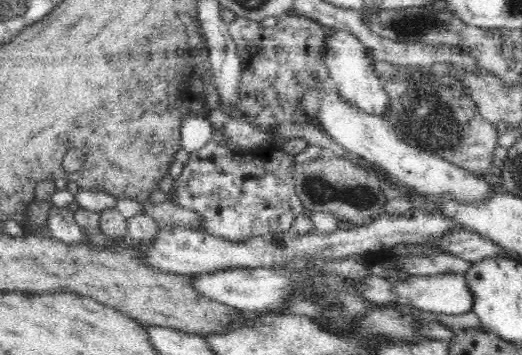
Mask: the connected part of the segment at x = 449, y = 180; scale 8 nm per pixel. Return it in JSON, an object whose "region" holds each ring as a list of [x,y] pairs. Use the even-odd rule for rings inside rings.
{"region":[[[330,91],[321,96],[317,119],[324,132],[342,148],[378,165],[399,182],[425,196],[443,196],[463,204],[472,204],[472,202],[486,202],[488,198],[498,194],[491,184],[491,179],[486,182],[479,178],[480,174],[470,173],[434,153],[412,145],[400,137],[398,132],[394,132],[392,125],[382,117],[365,113],[340,94]]]}

